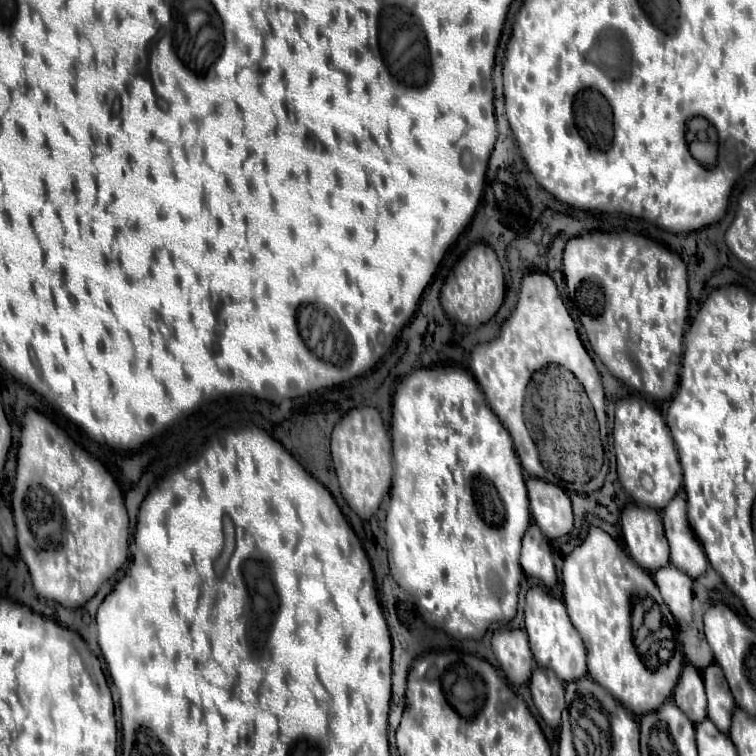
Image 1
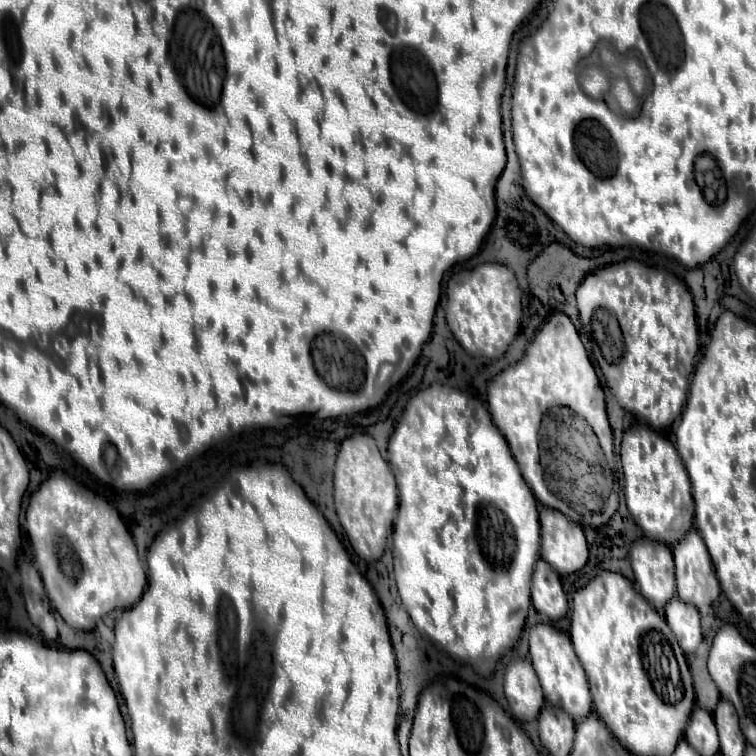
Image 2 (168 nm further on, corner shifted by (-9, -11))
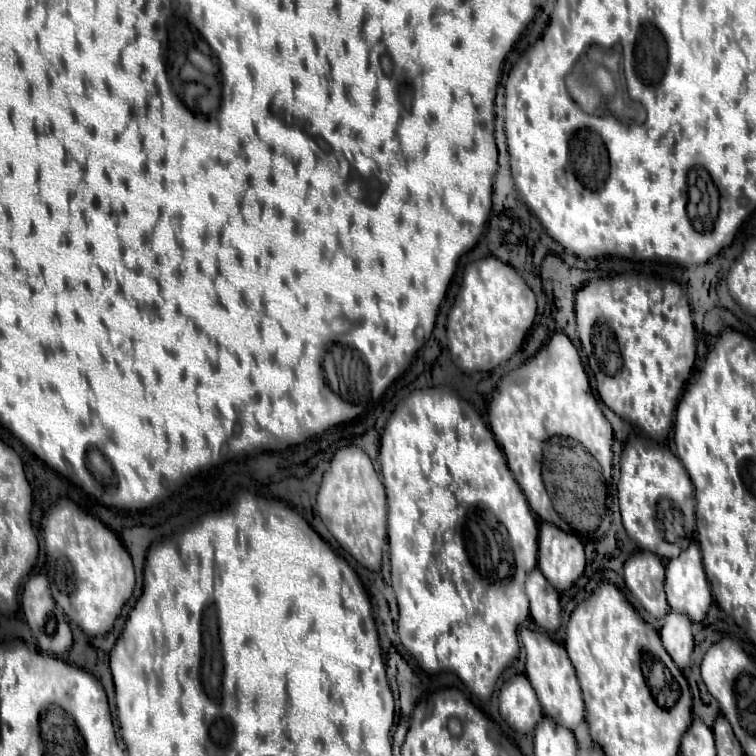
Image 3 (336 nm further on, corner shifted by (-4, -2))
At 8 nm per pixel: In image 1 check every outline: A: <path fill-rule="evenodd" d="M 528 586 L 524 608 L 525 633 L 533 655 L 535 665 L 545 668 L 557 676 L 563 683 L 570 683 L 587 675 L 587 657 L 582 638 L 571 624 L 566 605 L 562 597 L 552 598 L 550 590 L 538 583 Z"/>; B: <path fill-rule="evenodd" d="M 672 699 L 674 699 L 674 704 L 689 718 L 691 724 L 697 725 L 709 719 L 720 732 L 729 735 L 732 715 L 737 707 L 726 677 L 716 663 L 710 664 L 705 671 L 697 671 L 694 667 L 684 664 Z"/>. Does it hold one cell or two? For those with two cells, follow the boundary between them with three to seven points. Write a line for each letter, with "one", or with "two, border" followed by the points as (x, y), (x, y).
A: one
B: two, border (701, 671), (706, 696), (707, 718)

